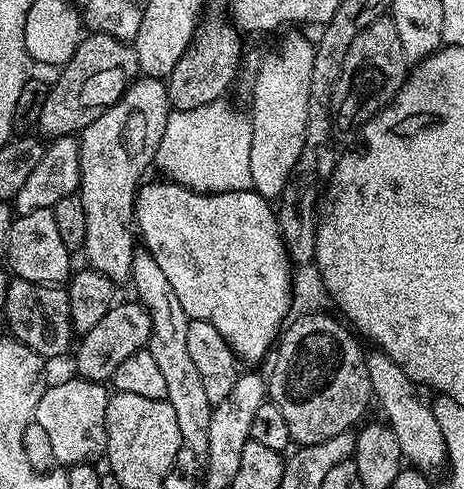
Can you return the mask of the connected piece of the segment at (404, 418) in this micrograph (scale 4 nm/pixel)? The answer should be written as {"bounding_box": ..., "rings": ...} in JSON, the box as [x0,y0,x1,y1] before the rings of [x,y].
{"bounding_box":[366,351,448,471],"rings":[[[372,351],[367,354],[366,360],[375,404],[384,408],[383,420],[394,431],[407,464],[421,471],[436,469],[439,465],[441,468],[448,460],[448,452],[442,439],[442,427],[438,427],[438,419],[434,419],[431,404],[423,405],[416,398],[417,386],[408,378],[406,371],[402,371],[402,367],[394,363],[394,359],[390,359],[385,353]]]}

